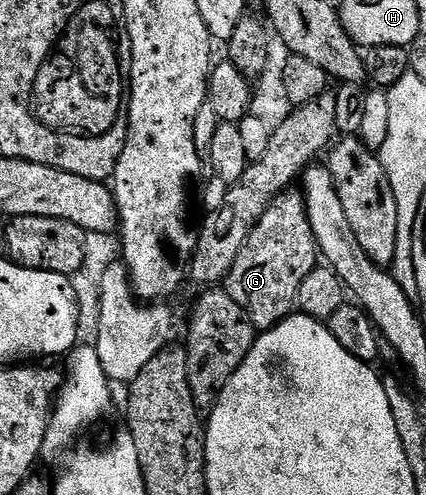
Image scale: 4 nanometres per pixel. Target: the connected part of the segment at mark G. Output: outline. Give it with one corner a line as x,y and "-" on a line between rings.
289,189
278,194
252,229
236,263
226,274
224,290
246,310
255,328
275,327
295,310
304,277
319,263
320,252
308,221
306,196
301,190

